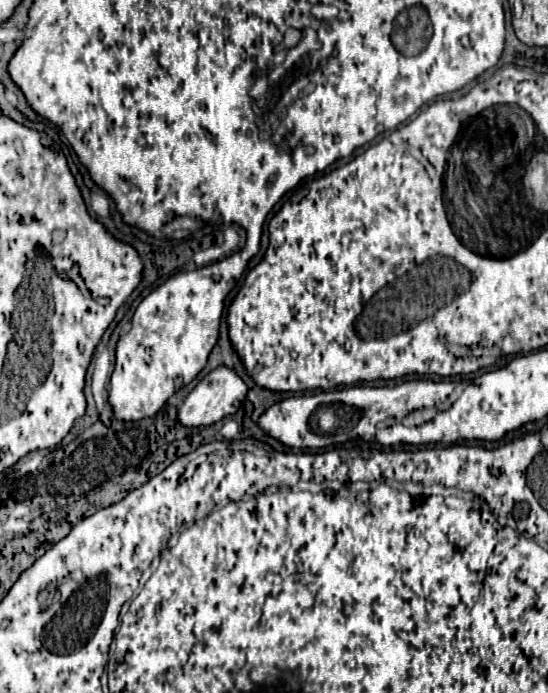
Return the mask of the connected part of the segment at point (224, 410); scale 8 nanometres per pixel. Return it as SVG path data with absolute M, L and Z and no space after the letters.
M216 367L214 371L210 371L186 397L186 401L182 403L182 407L178 409L178 421L186 427L200 427L200 425L212 425L228 415L234 415L242 401L246 399L248 393L248 385L242 381L242 377L230 369L230 367Z

